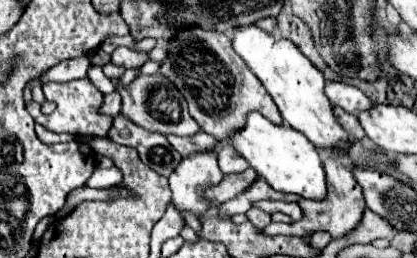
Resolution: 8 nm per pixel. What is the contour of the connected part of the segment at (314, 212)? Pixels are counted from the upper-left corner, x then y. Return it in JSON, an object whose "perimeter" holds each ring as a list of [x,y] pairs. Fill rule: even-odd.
{"perimeter":[[[323,159],[323,169],[327,175],[327,197],[321,201],[313,201],[313,199],[301,199],[299,205],[305,213],[305,217],[301,221],[295,223],[271,223],[271,227],[263,229],[263,233],[267,235],[301,235],[299,231],[317,231],[317,229],[325,229],[327,233],[331,233],[333,239],[345,237],[349,235],[359,223],[361,217],[367,209],[365,205],[365,197],[363,197],[363,189],[361,185],[355,181],[353,173],[343,165],[343,161],[335,161],[335,159]]]}

